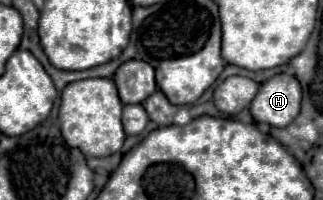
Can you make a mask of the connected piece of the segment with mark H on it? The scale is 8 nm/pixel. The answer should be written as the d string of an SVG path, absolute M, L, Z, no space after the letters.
M276 74L266 80L250 104L256 122L266 122L276 128L288 126L300 112L302 86L296 76Z

